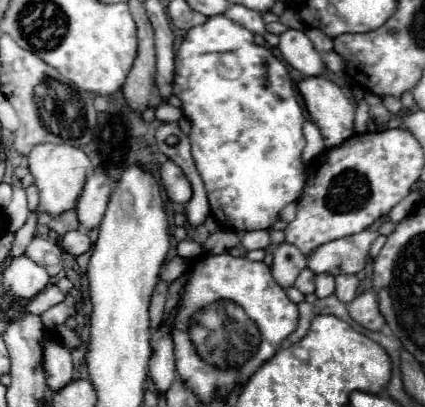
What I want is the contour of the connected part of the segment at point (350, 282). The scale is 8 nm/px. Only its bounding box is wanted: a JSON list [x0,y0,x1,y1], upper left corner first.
[336,275,358,303]

